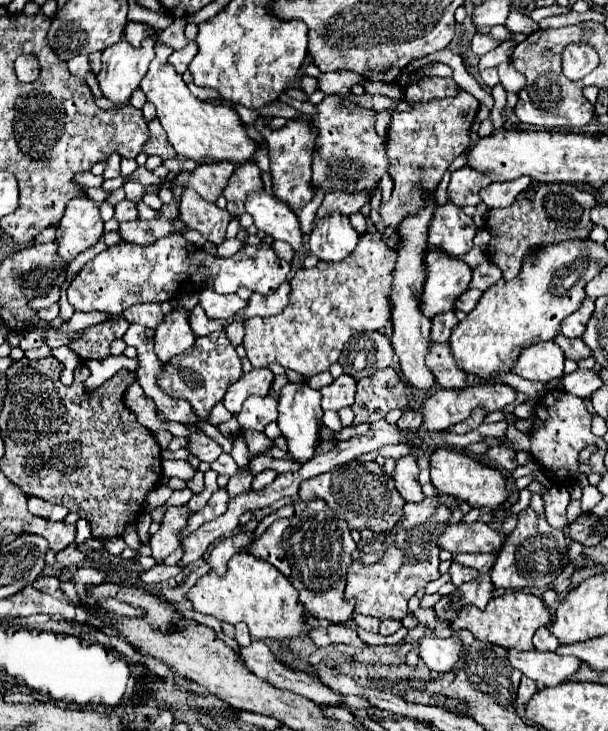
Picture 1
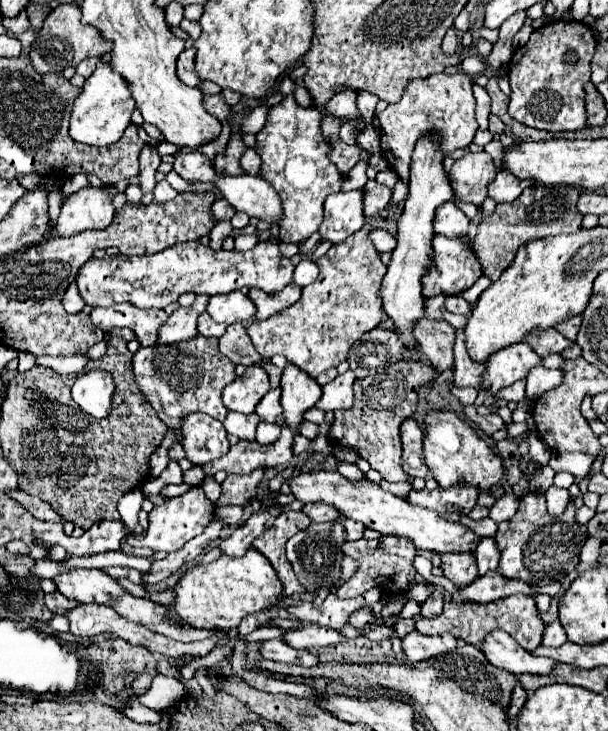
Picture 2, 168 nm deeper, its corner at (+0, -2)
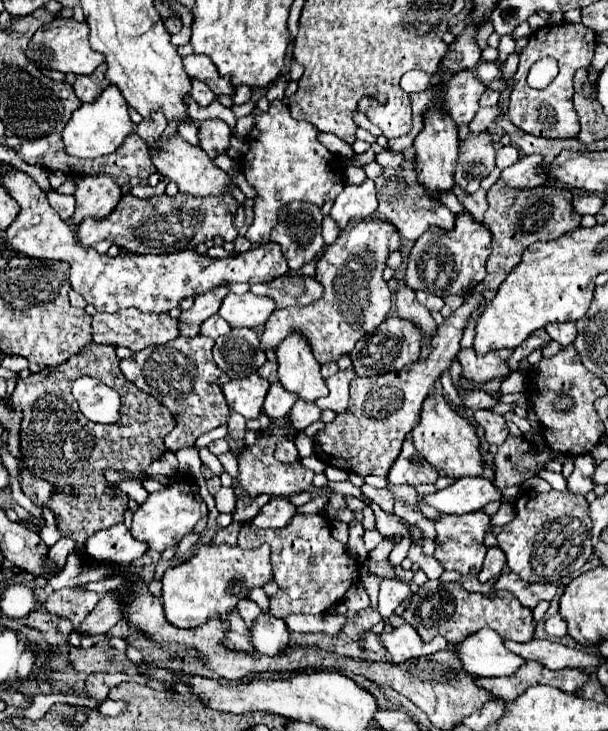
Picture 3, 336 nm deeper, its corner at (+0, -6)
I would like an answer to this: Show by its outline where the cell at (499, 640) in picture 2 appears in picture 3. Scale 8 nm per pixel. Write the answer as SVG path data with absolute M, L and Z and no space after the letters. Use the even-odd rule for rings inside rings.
M481 629L463 643L453 645L453 649L463 663L463 671L475 677L511 675L525 663L525 659L505 649L503 639L493 629Z

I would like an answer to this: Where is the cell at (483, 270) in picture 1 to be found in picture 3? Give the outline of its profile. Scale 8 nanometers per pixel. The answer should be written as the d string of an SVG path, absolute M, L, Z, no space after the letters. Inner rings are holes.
M383 167L383 173L375 179L375 185L379 195L379 217L391 221L409 241L421 237L431 225L437 225L441 229L451 229L455 225L455 215L443 203L431 203L431 199L427 199L423 187L419 187L419 181L415 179L415 169Z

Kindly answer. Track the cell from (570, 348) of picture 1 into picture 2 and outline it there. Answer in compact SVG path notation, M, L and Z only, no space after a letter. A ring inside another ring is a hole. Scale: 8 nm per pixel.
M547 329L547 331L533 331L531 335L527 335L525 339L527 343L531 343L531 347L535 349L535 353L539 353L541 357L547 355L561 355L565 349L573 347L573 341L563 339L563 335L559 335L555 329Z

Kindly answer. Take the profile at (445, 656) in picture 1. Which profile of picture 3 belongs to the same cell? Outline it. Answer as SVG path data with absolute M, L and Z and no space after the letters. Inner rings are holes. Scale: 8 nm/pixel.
M407 623L393 627L393 631L389 631L389 633L383 631L379 635L379 643L391 655L391 663L403 663L413 657L423 657L423 655L437 653L441 649L447 649L447 641L443 637L435 637L433 641L425 643L417 635L417 631L413 631Z

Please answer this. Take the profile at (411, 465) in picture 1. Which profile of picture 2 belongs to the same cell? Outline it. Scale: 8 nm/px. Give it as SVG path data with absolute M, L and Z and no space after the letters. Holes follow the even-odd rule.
M399 361L387 367L375 377L355 381L355 403L347 411L335 411L335 423L331 427L331 439L339 445L355 447L369 465L387 481L411 481L401 467L401 441L399 425L415 413L417 389L435 379L437 373L431 365L421 361Z

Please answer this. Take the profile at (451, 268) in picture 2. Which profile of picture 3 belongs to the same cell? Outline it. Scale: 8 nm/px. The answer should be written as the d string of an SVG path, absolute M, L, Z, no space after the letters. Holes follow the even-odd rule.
M463 211L455 215L455 227L451 231L431 227L415 241L405 271L405 285L411 287L413 291L423 289L439 297L447 295L465 297L475 287L475 267L477 267L477 283L483 281L485 261L489 253L491 253L491 233L483 227L483 223L477 223L471 213Z

